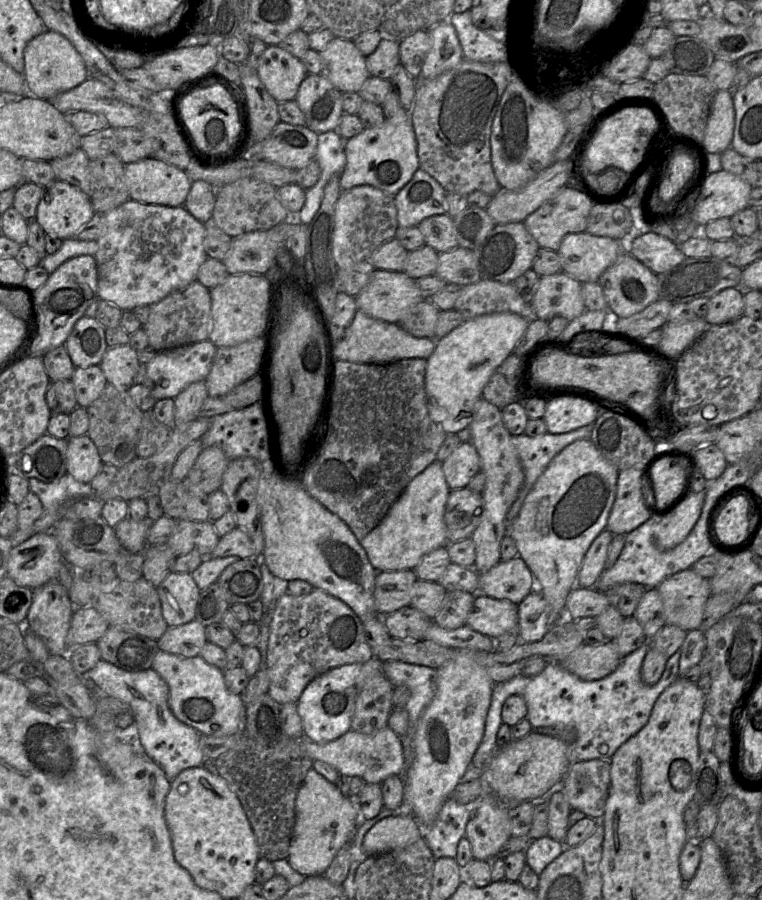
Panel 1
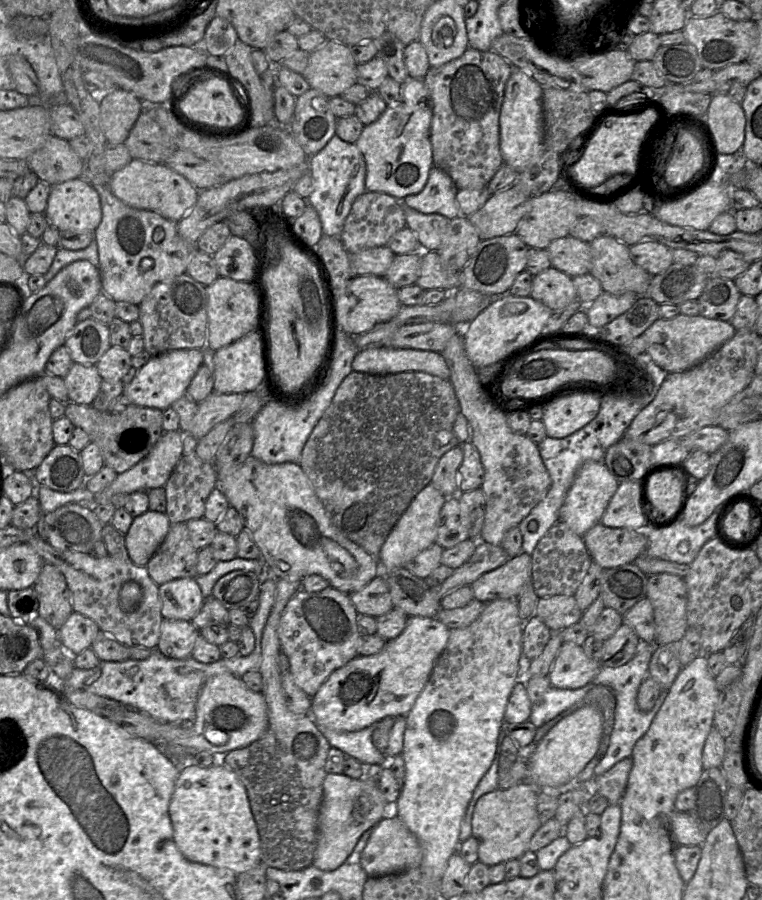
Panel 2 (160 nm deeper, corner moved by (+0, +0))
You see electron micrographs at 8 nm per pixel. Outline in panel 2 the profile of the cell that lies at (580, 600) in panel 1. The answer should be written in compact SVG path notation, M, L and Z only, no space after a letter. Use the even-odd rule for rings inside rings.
M555 595L540 598L535 610L550 630L563 630L582 618L583 611L579 608L574 596Z

